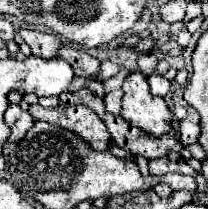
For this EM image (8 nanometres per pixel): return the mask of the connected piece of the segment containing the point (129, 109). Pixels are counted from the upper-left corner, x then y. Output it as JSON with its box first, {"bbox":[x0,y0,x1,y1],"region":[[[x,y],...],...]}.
{"bbox":[122,72,172,136],"region":[[[132,72],[124,80],[122,90],[124,90],[122,98],[124,120],[152,136],[162,136],[172,130],[172,112],[168,110],[164,98],[150,94],[148,78],[142,72]]]}

